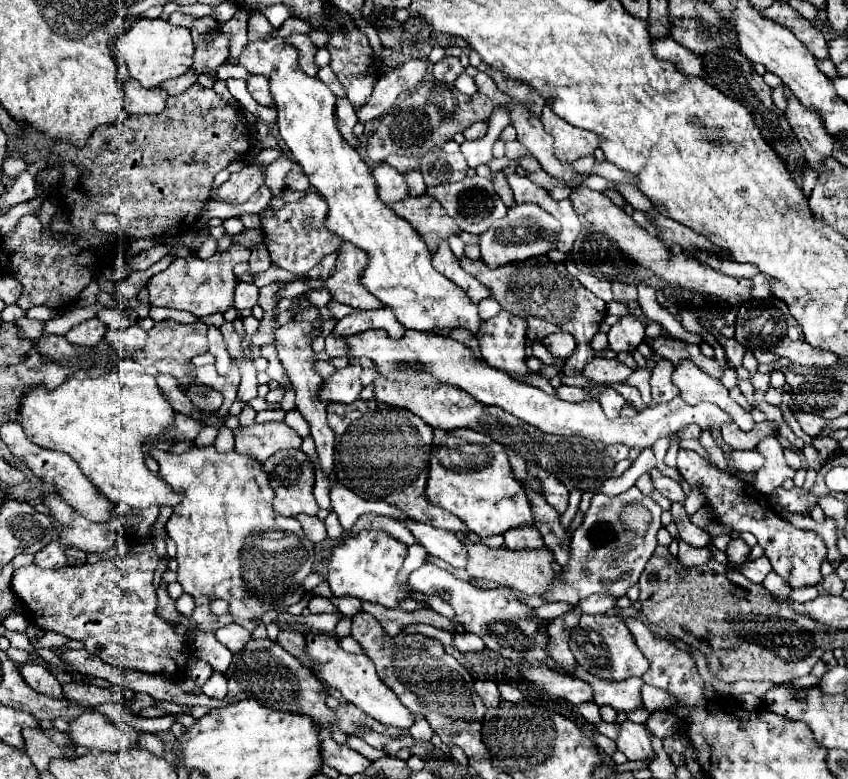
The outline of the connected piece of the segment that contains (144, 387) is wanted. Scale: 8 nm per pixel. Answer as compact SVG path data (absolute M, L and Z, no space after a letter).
M107 372L99 378L77 378L69 376L59 388L47 390L37 386L23 396L21 402L21 424L31 442L45 450L57 450L69 454L85 476L107 496L113 504L127 504L129 508L145 510L149 506L177 506L183 494L173 492L163 478L157 478L145 464L143 446L147 440L159 440L167 432L167 440L175 440L173 430L173 406L163 398L155 384L155 376L139 372Z

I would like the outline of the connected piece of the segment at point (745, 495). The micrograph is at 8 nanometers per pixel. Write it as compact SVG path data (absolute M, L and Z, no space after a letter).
M679 450L677 454L677 470L683 476L683 480L689 486L697 486L705 494L705 502L715 518L715 522L729 526L737 532L751 532L759 546L763 548L765 556L769 558L773 572L779 574L789 582L791 588L811 586L821 580L821 564L827 558L827 548L821 536L807 530L797 530L793 524L789 524L785 518L777 516L773 506L763 494L757 494L753 486L743 482L741 478L735 478L733 474L727 474L715 466L697 452L691 450Z

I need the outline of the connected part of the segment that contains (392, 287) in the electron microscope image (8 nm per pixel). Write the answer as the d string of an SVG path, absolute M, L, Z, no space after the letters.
M269 38L245 46L239 64L251 74L269 78L279 134L293 160L301 164L311 186L317 188L327 202L327 228L369 254L369 262L363 270L365 288L389 306L407 328L461 326L475 334L481 324L477 306L459 286L437 274L431 264L431 252L411 222L393 214L393 210L377 198L377 184L369 174L369 166L361 160L359 152L345 142L337 128L337 96L317 76L307 76L299 68L297 58L297 48L285 42L285 38Z

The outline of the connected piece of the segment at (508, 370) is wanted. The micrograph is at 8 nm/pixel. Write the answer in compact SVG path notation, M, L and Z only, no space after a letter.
M501 310L497 316L489 318L475 334L485 362L497 370L503 370L511 378L533 376L535 372L531 372L525 364L525 328L527 322L507 310Z

